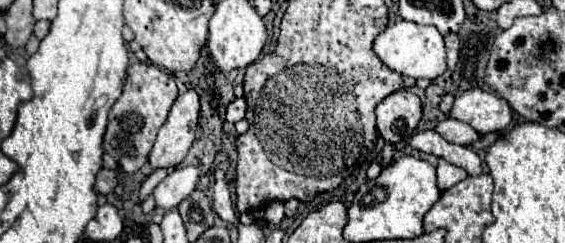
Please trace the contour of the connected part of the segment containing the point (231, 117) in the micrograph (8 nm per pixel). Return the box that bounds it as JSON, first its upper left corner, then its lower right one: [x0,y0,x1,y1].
[227,98,247,122]

